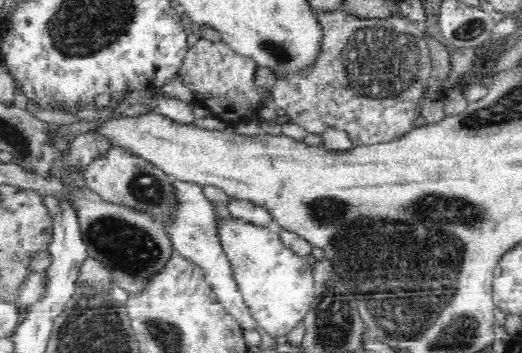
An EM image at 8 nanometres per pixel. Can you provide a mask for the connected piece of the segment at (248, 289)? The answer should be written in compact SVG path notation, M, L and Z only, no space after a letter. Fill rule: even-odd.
M232 217L221 219L220 239L232 265L237 290L255 324L272 337L290 334L314 301L311 254L302 257L286 248L277 229L261 228Z

